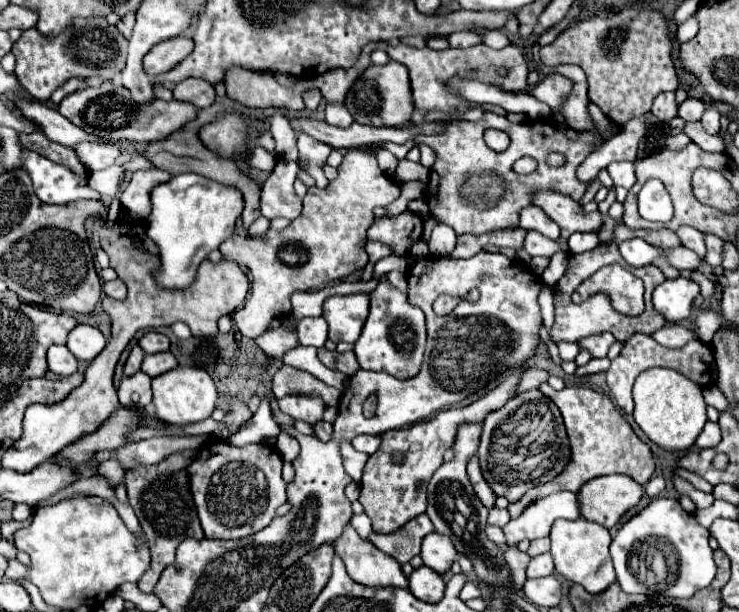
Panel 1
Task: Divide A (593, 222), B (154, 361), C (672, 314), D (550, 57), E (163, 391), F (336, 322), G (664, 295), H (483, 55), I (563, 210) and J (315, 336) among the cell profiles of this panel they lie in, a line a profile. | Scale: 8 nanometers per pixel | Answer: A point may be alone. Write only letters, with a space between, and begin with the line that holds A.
A I
B
C G
D
E
F
H
J

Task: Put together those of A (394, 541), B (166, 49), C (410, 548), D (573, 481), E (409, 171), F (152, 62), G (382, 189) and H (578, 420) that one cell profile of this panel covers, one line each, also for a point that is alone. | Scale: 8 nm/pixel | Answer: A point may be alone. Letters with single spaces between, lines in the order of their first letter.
A C
B F
D H
E
G

